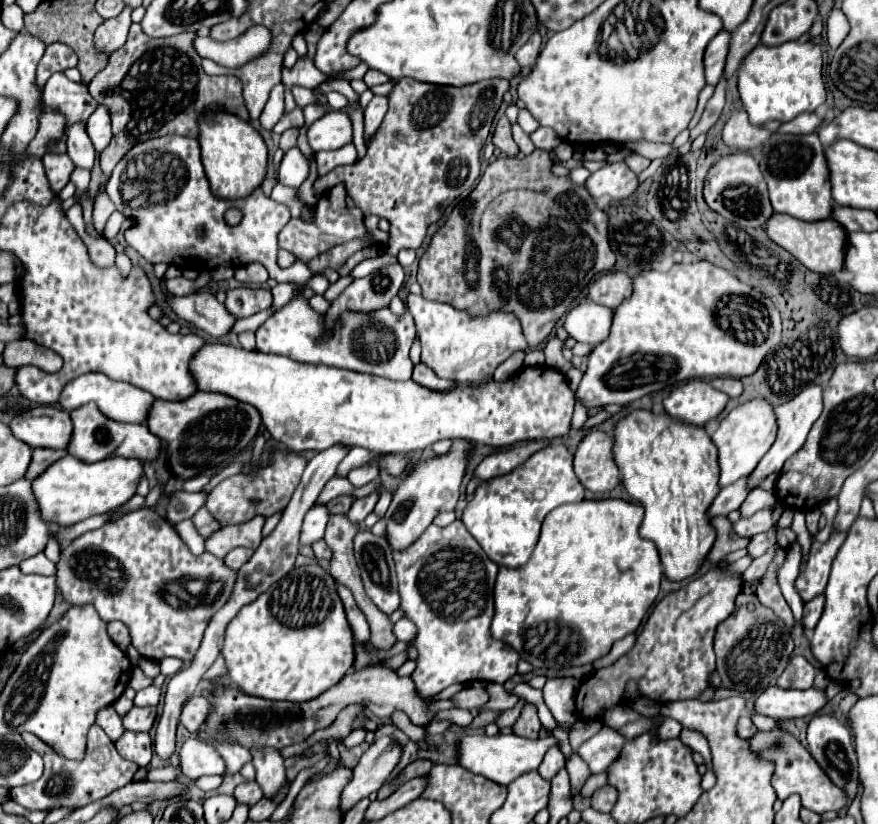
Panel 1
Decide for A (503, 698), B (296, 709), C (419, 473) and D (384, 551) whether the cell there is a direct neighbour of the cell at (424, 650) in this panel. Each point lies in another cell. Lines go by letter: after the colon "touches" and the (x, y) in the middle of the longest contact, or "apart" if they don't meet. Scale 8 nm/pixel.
A: touches (494, 682)
B: touches (415, 689)
C: touches (411, 545)
D: touches (396, 578)

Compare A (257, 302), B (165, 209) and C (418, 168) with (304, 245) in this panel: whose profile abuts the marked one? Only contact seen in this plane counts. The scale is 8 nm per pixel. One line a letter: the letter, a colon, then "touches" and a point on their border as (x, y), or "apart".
A: apart
B: touches (279, 231)
C: touches (347, 194)

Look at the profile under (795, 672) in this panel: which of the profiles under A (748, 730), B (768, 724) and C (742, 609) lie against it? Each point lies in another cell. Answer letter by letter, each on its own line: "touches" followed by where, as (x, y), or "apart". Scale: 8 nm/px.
A: apart
B: apart
C: touches (783, 669)

